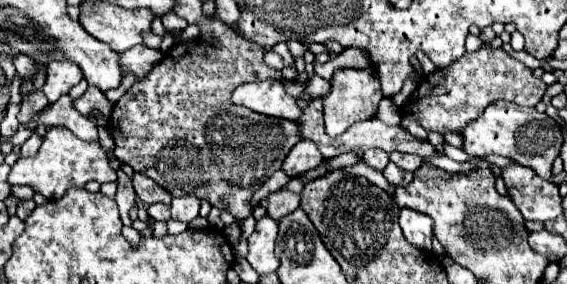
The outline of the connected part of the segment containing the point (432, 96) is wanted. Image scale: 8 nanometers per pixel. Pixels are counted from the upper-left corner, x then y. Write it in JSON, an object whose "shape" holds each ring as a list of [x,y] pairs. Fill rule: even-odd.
{"shape":[[[483,45],[475,53],[465,53],[447,69],[437,69],[435,73],[423,77],[403,109],[417,115],[419,123],[427,131],[437,131],[441,135],[445,131],[461,134],[465,123],[477,119],[493,101],[503,99],[517,105],[535,107],[541,101],[545,89],[547,85],[539,77],[535,77],[529,67],[511,59],[509,55],[505,59],[499,51]]]}

